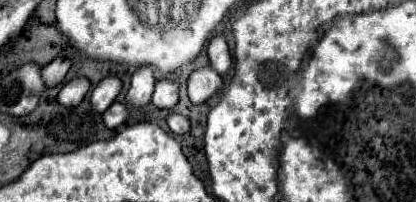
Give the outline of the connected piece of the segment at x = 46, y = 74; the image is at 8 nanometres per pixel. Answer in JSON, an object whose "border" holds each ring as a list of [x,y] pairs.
{"border":[[[56,57],[52,63],[48,63],[48,65],[42,69],[44,83],[46,83],[48,87],[54,87],[54,85],[62,83],[62,79],[66,77],[70,65],[72,65],[72,59],[68,59],[68,57]]]}

